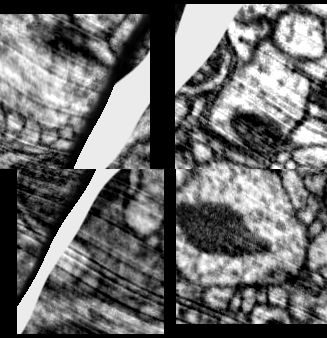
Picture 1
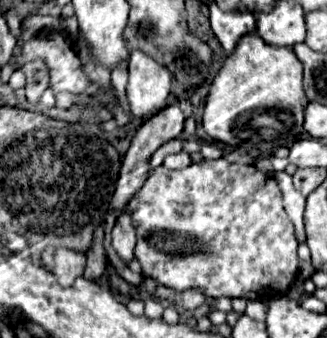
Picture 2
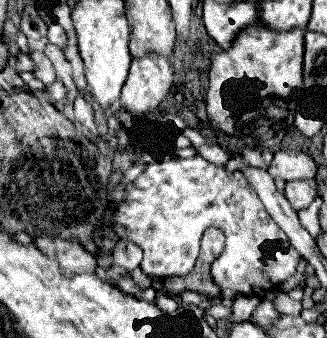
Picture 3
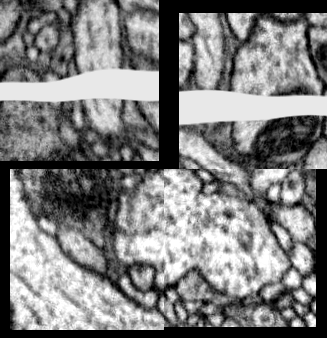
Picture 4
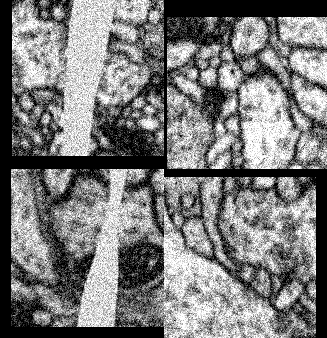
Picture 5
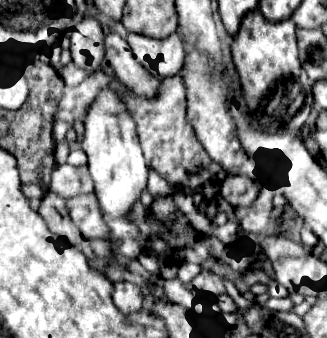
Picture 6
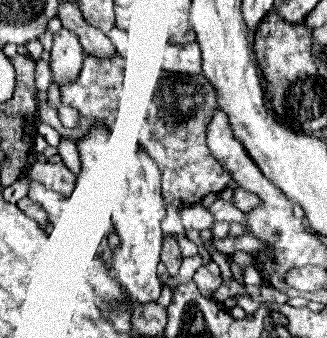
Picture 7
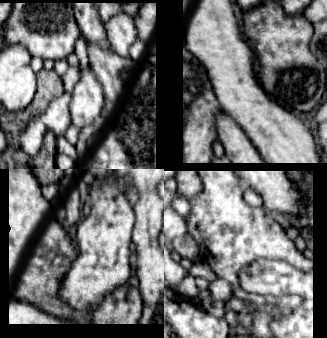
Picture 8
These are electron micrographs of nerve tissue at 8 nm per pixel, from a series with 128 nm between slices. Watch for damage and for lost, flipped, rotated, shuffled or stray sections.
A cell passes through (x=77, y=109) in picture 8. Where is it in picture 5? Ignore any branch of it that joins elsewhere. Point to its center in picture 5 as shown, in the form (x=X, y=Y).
(x=250, y=37)

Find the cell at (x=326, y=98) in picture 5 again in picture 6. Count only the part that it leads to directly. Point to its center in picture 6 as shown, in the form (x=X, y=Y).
(x=118, y=52)

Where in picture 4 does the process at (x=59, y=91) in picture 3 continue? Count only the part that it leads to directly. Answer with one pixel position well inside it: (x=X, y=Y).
(x=47, y=39)

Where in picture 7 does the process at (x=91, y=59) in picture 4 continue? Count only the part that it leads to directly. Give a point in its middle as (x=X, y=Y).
(x=138, y=208)

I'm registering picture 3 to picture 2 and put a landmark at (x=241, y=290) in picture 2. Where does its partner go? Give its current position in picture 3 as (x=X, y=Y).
(x=236, y=290)

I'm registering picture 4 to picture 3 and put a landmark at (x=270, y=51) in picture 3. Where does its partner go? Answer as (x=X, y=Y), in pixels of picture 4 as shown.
(x=279, y=47)

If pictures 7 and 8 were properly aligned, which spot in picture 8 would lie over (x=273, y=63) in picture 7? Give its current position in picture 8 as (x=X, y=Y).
(x=266, y=52)

